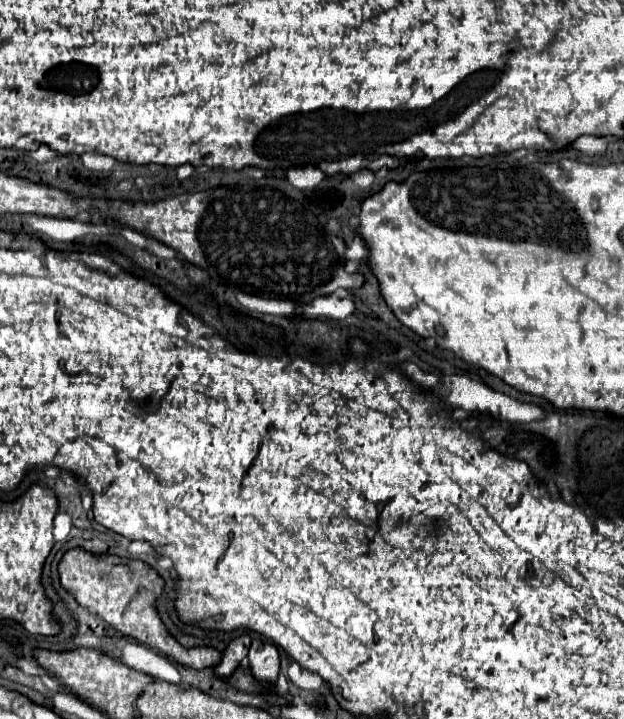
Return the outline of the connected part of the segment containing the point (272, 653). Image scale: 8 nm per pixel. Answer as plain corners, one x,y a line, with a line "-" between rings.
255,641
249,649
249,667
259,681
275,683
279,675
279,651
275,645

